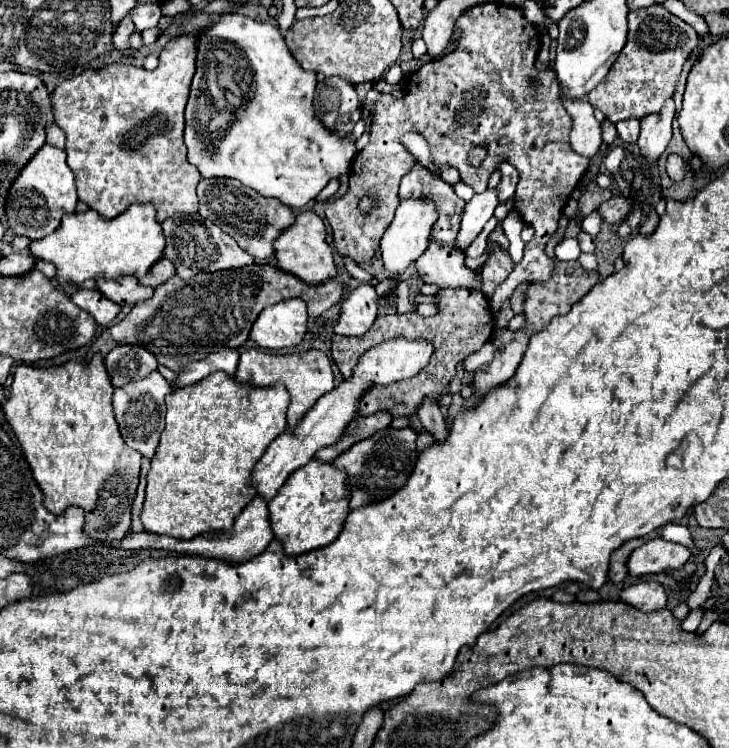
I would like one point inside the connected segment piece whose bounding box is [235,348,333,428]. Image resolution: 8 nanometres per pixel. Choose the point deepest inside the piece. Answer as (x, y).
(308, 375)

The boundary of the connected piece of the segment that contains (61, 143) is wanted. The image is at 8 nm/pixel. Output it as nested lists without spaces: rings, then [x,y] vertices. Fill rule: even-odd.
[[[51,126],[51,130],[47,132],[47,142],[57,148],[65,148],[65,132],[59,126]]]

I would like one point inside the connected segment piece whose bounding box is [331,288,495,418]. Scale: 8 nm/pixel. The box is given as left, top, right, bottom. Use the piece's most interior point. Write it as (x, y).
(465, 323)

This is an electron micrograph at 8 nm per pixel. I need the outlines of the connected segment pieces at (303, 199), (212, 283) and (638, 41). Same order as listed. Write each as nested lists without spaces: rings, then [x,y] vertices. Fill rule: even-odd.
[[[241,14],[221,16],[219,22],[207,26],[199,38],[197,68],[185,108],[185,146],[189,162],[203,178],[233,178],[267,198],[277,198],[289,208],[303,208],[331,180],[339,180],[339,176],[349,172],[353,156],[357,154],[357,146],[351,136],[335,134],[317,118],[313,110],[315,84],[315,72],[303,70],[293,62],[277,26]],[[227,42],[237,46],[237,52],[219,52],[213,56],[213,48],[225,46]],[[201,56],[213,56],[213,66],[209,66],[211,72],[233,72],[235,62],[231,56],[237,56],[237,86],[251,86],[251,98],[243,104],[243,118],[237,118],[231,124],[227,130],[229,136],[223,136],[215,144],[213,152],[203,150],[203,140],[195,130],[199,122],[198,111],[205,111],[202,90],[209,88],[202,86],[205,72]]]
[[[253,264],[241,270],[197,274],[189,280],[173,276],[169,282],[157,286],[149,300],[137,302],[119,324],[105,328],[85,358],[91,358],[93,354],[105,356],[117,344],[137,344],[149,350],[159,364],[177,374],[185,364],[197,362],[219,348],[241,348],[249,338],[253,322],[267,306],[287,298],[301,298],[309,308],[309,316],[317,318],[337,304],[341,294],[343,286],[337,280],[329,280],[321,286],[309,286],[291,274],[283,274],[283,270],[271,264]]]
[[[659,4],[631,12],[627,44],[617,56],[601,86],[595,86],[589,92],[591,106],[599,108],[611,122],[619,122],[625,118],[643,118],[645,114],[661,110],[665,98],[675,92],[681,66],[697,44],[697,32],[677,16],[671,16]]]

